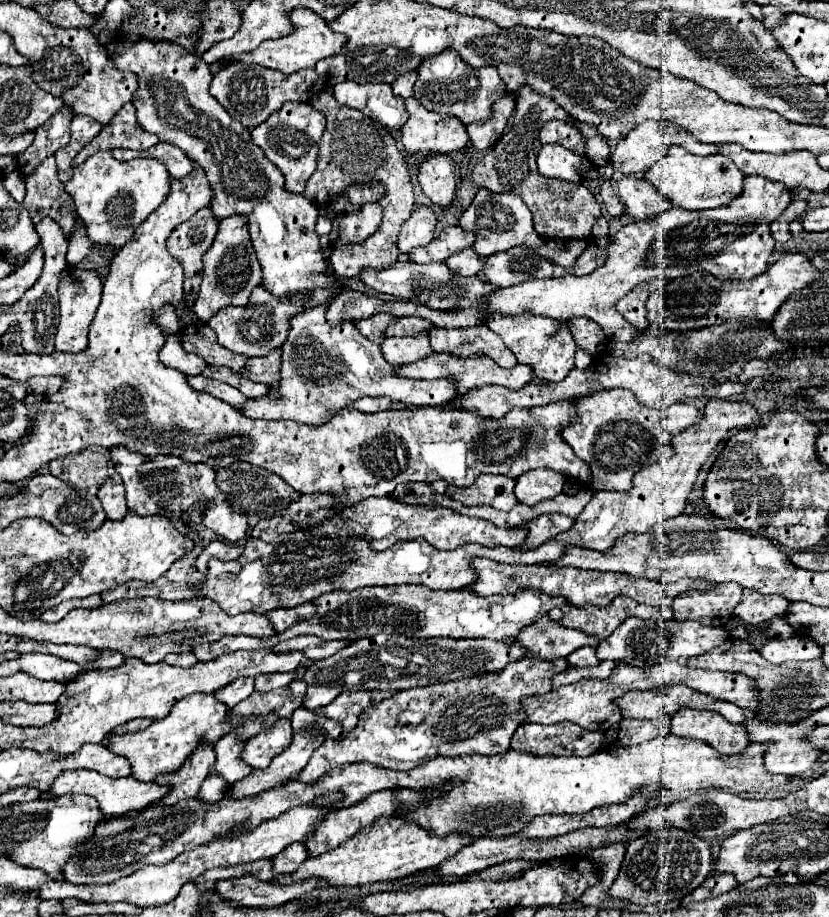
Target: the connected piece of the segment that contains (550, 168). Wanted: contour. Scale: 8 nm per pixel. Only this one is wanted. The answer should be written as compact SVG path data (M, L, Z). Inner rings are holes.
M545 144L537 156L537 168L539 174L547 178L581 182L583 174L591 168L591 160L563 148L561 144Z

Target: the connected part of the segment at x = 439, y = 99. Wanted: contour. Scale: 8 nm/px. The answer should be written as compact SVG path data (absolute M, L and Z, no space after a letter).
M445 50L445 54L425 58L417 72L419 72L419 76L415 82L413 96L427 110L433 110L433 112L439 112L445 116L455 116L465 126L473 124L473 122L489 120L493 116L493 102L507 94L495 66L471 68L455 54L455 50Z

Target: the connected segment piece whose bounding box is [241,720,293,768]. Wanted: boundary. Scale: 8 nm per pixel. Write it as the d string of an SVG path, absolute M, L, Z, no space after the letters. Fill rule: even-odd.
M277 722L275 726L271 726L271 730L267 730L267 734L261 732L259 736L247 740L241 750L241 758L253 768L265 768L275 754L283 752L291 744L291 736L291 722Z

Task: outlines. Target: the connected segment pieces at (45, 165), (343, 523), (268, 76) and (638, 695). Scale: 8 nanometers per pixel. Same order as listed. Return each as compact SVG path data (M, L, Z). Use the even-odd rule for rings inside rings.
M53 156L45 158L31 174L25 176L25 188L27 194L23 206L29 210L33 224L49 216L63 228L69 238L77 212L73 206L73 198L65 192L63 182L57 178L57 166Z
M365 498L355 508L347 508L343 512L343 518L337 518L337 522L323 522L311 530L315 536L365 536L371 542L373 550L385 550L393 546L399 540L415 540L425 538L431 546L439 550L455 550L465 544L481 544L481 546L509 546L509 548L521 548L527 538L525 526L513 526L513 528L497 528L493 522L469 518L459 512L453 512L443 506L409 506L395 502L393 498Z
M229 62L225 64L217 74L213 74L209 94L219 100L223 108L227 108L229 116L233 120L243 122L245 128L253 130L261 122L269 118L271 112L279 110L285 102L309 102L315 94L319 94L325 88L323 78L315 74L315 70L301 70L295 74L281 74L271 68L263 68L259 64L243 64L243 62Z
M683 684L679 686L663 686L663 688L655 688L655 690L635 690L635 692L627 692L623 698L617 700L619 708L623 710L625 718L659 718L665 714L675 714L679 708L695 708L695 710L715 711L724 716L724 718L733 724L743 724L746 719L745 712L735 704L729 701L715 699L712 696L705 696L697 690L691 690Z

